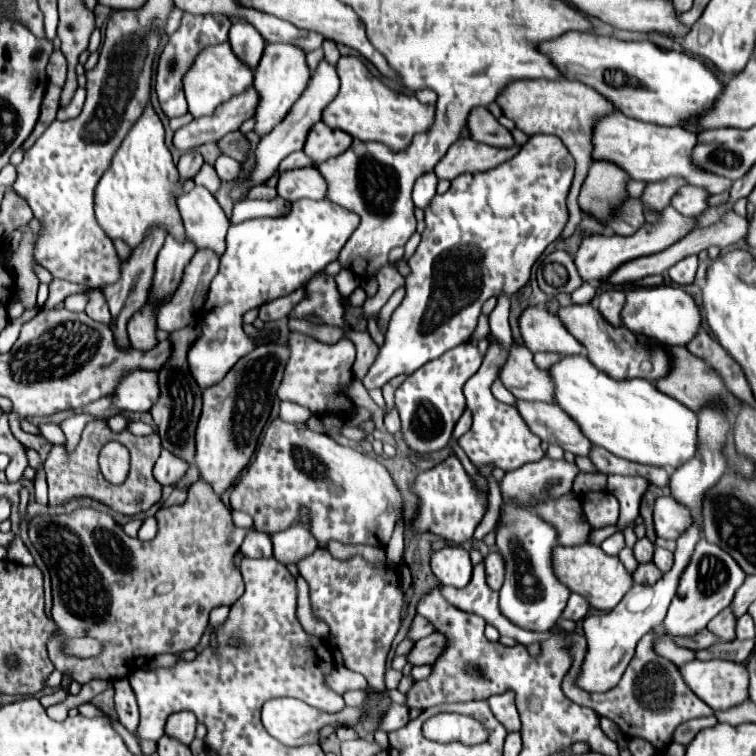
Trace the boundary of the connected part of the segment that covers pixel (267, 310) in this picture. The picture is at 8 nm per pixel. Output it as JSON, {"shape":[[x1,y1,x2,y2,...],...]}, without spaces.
{"shape":[[299,288,299,290,295,290,295,292,289,294,289,296,283,296,283,298,277,298,277,300,273,300,273,302,263,304,263,306,259,308,259,318,261,318,263,322,289,318,291,308,295,308,295,304,297,304,299,300,303,300,303,292,305,292,305,290]]}

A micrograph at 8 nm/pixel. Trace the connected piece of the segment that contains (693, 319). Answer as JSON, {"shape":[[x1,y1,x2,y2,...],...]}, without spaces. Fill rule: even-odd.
{"shape":[[655,286,655,288,635,288,627,292,627,302,623,308,623,324,631,332,651,336,663,344,685,346,701,330,701,308,695,304,693,296,675,286]]}

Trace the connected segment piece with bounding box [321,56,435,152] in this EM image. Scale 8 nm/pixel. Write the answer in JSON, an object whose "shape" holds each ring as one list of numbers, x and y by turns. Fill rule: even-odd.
{"shape":[[341,56,335,64,339,76,339,94,323,108,321,120,329,128,339,128,357,140,381,142,391,150,405,150,411,138,419,132,427,132,435,118,435,106,421,104,413,94,395,92,377,80,369,68,357,56]]}

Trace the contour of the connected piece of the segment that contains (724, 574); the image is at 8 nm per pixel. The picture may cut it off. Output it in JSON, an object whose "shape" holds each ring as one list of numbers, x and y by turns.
{"shape":[[705,538,699,540,687,568,683,570,683,576,679,578,679,588,675,592,675,600,671,600,663,628,673,636,697,634,699,630,707,626,711,618,715,618,723,608,731,604,745,576,747,574,739,568,739,564,727,552,723,552,717,544,711,544]]}

